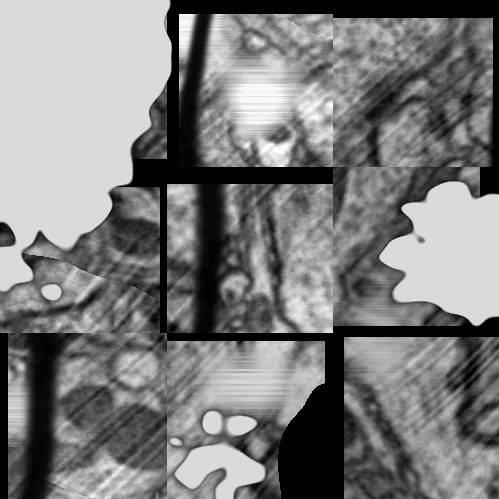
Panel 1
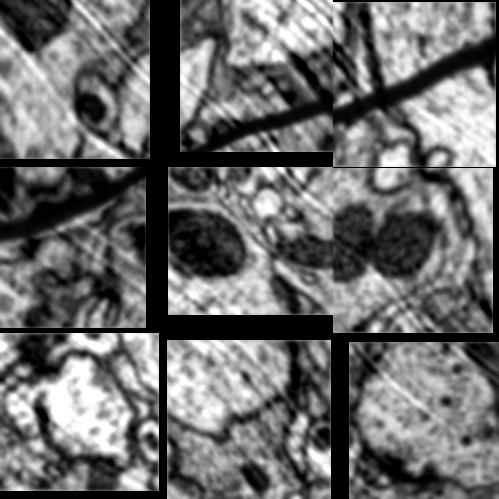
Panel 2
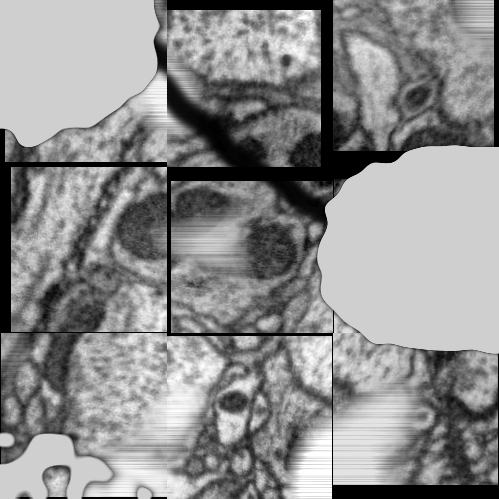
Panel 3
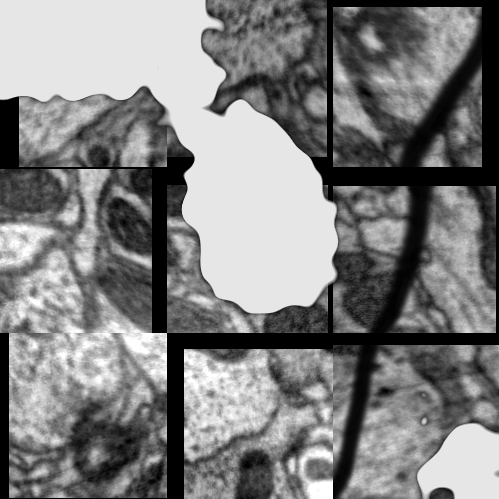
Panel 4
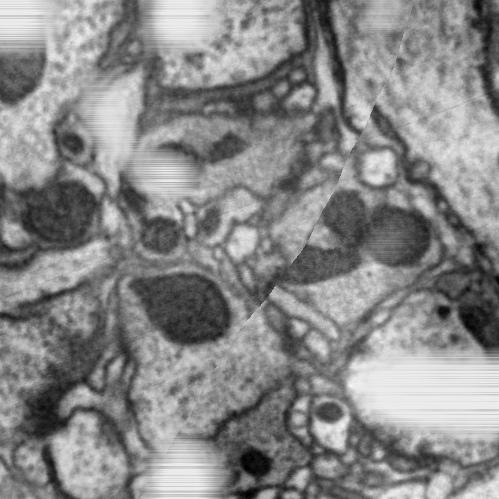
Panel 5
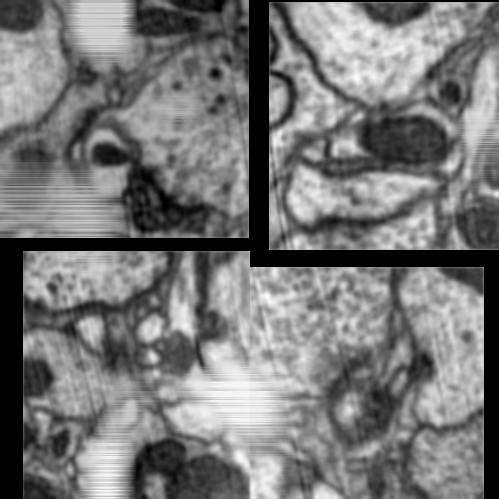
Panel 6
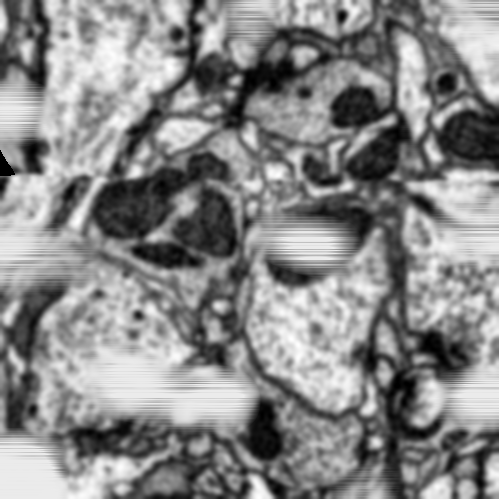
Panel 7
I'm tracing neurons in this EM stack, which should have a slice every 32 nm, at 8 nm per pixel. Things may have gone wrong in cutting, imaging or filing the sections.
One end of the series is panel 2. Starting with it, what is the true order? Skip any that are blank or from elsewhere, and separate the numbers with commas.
2, 5, 1, 3, 7, 6, 4

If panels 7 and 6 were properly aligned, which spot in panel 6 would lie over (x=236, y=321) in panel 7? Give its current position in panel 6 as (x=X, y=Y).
(x=78, y=75)

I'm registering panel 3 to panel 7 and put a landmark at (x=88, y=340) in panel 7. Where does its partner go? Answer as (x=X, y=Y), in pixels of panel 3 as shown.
(x=126, y=362)

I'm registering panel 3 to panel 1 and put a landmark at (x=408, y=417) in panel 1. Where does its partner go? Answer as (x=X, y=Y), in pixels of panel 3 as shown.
(x=72, y=207)

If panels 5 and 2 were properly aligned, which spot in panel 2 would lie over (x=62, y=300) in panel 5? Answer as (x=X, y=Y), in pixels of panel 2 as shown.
(x=45, y=246)

